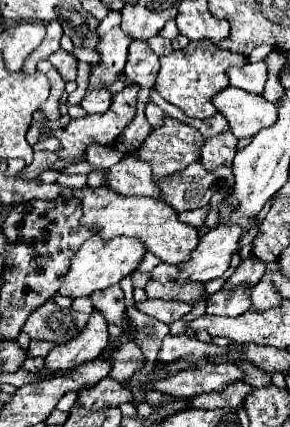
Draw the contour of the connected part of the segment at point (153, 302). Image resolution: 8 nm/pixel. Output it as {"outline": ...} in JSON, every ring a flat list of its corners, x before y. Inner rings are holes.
{"outline":[[147,299,143,303,135,303,135,307,141,313,151,315,167,325,171,325,173,321,181,319,183,315,187,315,191,311,191,307,187,303,169,303,169,301,161,301,161,299]]}

